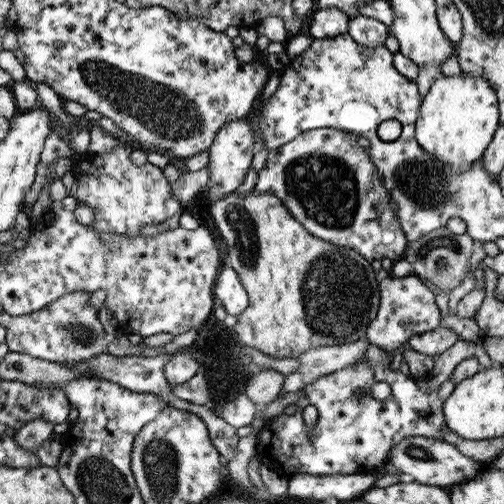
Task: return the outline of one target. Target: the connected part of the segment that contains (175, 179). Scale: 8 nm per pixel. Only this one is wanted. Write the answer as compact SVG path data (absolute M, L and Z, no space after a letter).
M169 164L162 168L162 173L164 173L166 181L170 183L172 195L178 197L178 201L182 203L184 208L210 182L210 169L208 167L197 171L184 171Z

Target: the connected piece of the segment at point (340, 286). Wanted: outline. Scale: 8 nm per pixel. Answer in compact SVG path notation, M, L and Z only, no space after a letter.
M252 190L240 197L234 192L209 208L228 246L224 263L238 273L248 293L248 306L238 315L239 324L232 328L238 341L274 358L298 358L312 347L338 346L366 339L368 326L380 306L380 287L371 261L358 251L310 234L298 219L294 219L282 199L272 193Z

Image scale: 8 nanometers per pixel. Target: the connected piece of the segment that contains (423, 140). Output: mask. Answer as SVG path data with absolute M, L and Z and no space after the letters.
M439 74L434 84L430 88L430 92L422 98L418 120L414 124L414 135L418 138L418 143L422 149L432 153L434 157L438 157L438 161L442 161L442 165L446 168L452 167L468 167L470 163L476 163L481 159L487 146L493 139L494 133L500 125L500 107L498 107L498 96L489 80L483 76L462 75L445 76Z

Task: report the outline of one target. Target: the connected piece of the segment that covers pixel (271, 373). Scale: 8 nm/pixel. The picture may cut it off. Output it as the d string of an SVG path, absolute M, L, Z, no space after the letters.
M262 367L262 371L256 373L248 381L246 395L254 402L256 412L254 421L250 424L253 430L258 430L263 425L262 409L282 394L285 375L271 368Z

